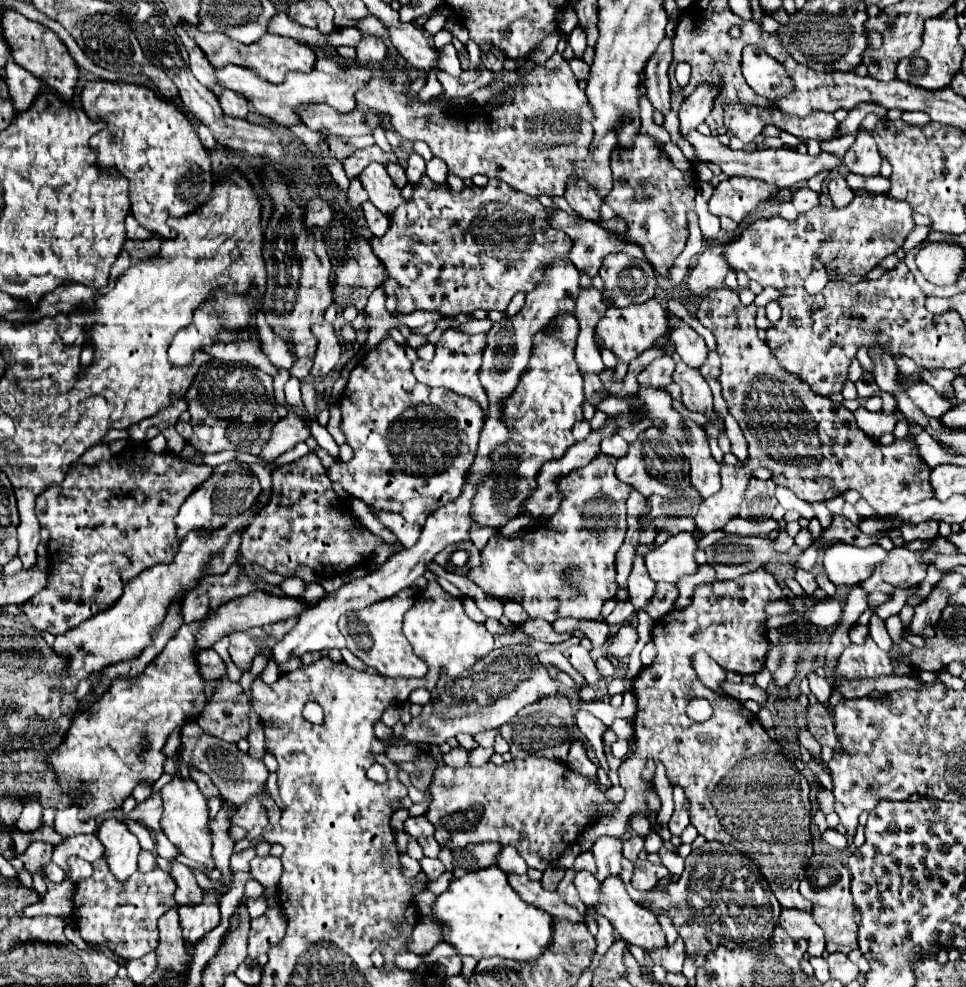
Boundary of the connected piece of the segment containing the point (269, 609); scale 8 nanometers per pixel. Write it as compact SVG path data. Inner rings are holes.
M253 590L245 596L237 596L231 598L229 602L225 602L221 608L217 608L215 618L207 618L203 628L199 630L199 648L209 648L213 642L217 642L221 636L231 634L231 628L239 628L239 630L249 630L249 628L263 628L269 624L277 624L283 622L287 618L299 618L303 612L307 612L309 604L301 598L293 598L293 596L277 596L271 592L263 592L263 590Z

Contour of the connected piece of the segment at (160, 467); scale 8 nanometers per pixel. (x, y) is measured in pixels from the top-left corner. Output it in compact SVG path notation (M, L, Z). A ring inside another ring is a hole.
M131 446L111 460L95 464L93 468L75 462L61 484L51 484L37 496L35 512L41 528L49 532L49 580L39 594L23 604L23 612L27 614L29 622L39 632L47 630L55 636L61 636L103 608L115 604L115 600L121 596L123 584L133 580L139 572L143 572L143 568L151 568L161 562L169 564L181 544L173 518L179 512L183 500L212 472L210 466L181 460L173 452L155 454L145 446Z

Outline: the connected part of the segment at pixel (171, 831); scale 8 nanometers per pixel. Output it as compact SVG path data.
M173 776L173 780L161 788L161 798L163 798L163 818L161 818L161 830L163 834L179 848L179 854L205 864L207 872L215 868L213 856L211 856L211 846L213 846L213 834L209 830L209 808L207 800L197 788L197 784L191 778L181 778Z

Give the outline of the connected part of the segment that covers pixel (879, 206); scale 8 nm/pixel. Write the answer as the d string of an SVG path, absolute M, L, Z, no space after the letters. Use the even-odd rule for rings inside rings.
M855 192L853 202L843 208L833 206L825 210L817 206L809 212L801 212L797 220L785 220L779 214L757 218L743 230L737 242L727 246L727 262L733 270L745 270L747 276L763 288L803 286L805 278L813 272L813 260L825 266L829 280L865 276L889 254L901 250L913 228L909 204L891 200L885 194Z

